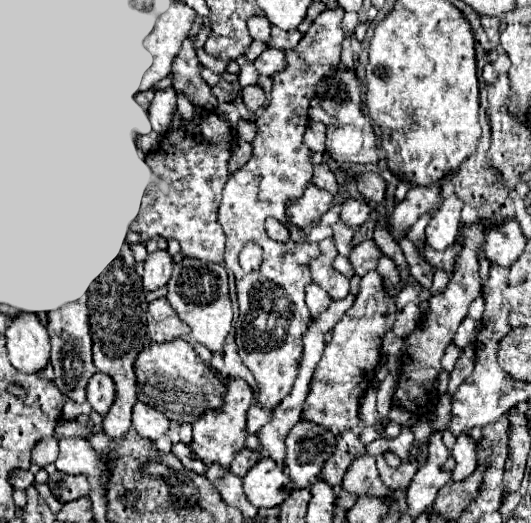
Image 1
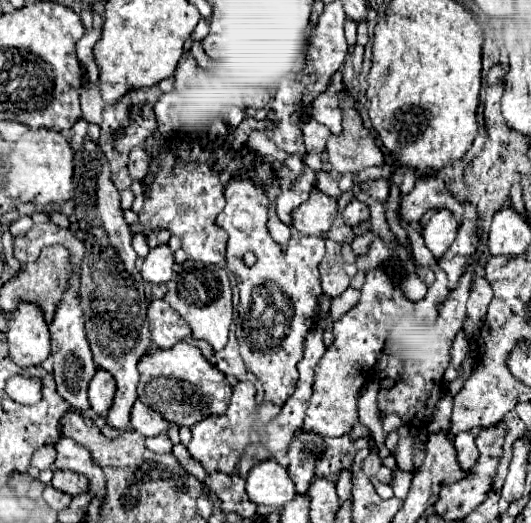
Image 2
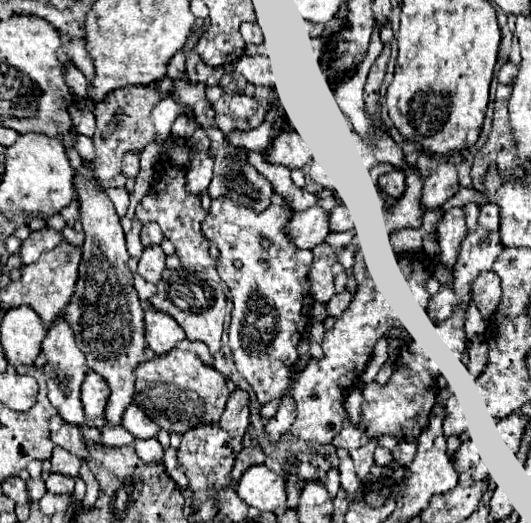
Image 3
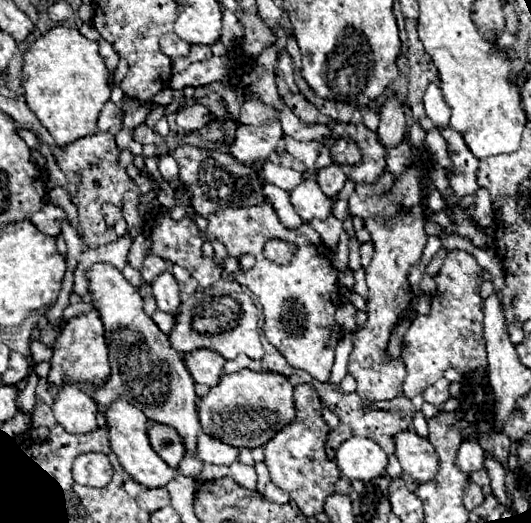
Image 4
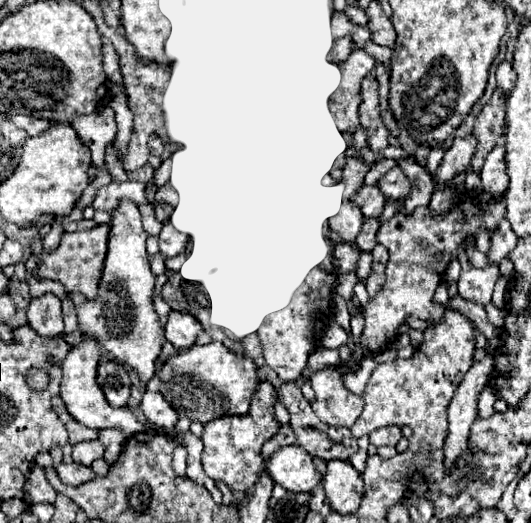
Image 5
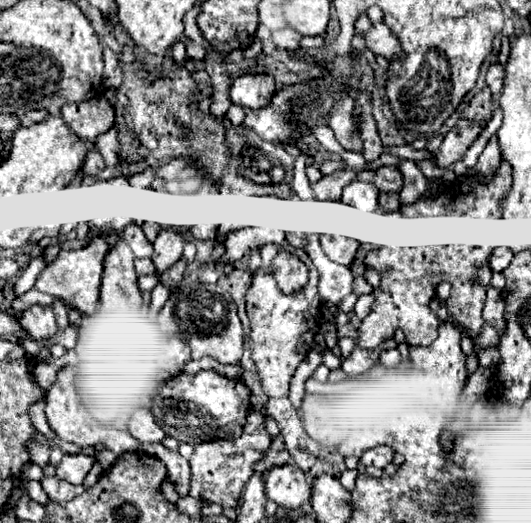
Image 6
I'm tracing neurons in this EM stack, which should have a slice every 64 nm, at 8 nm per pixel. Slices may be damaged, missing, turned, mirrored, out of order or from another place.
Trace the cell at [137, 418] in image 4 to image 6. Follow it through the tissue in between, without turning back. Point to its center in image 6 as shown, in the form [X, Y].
[68, 417]

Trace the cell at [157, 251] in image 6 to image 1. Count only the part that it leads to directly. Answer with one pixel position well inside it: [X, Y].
[157, 271]

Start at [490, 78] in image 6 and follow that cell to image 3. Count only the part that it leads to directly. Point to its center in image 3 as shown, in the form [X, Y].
[509, 72]

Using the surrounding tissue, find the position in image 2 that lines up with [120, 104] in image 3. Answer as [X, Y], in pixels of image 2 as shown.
[132, 98]

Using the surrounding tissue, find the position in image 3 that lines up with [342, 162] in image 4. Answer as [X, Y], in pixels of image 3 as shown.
[387, 193]

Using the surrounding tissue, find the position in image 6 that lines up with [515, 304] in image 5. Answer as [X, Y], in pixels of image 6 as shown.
[504, 320]

